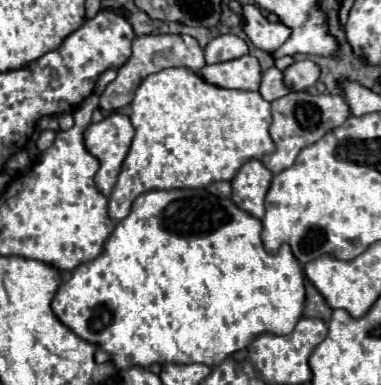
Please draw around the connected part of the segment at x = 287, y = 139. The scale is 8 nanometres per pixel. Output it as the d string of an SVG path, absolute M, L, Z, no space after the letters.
M300 91L300 93L288 93L272 101L270 137L276 143L276 151L262 157L264 167L270 169L274 175L278 175L280 171L288 169L294 163L294 159L304 147L314 145L328 131L332 131L334 127L340 127L348 117L350 117L350 109L342 95L332 95L332 93L312 95L308 91Z

